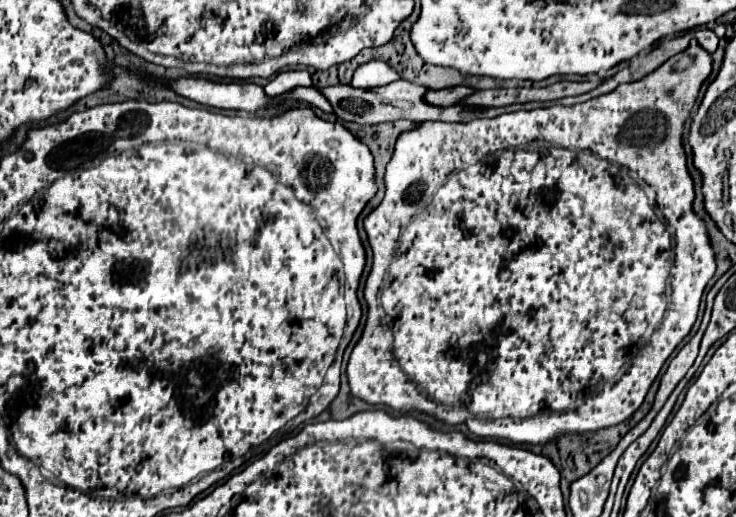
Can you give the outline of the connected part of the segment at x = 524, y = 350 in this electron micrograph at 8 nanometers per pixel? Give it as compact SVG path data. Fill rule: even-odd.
M691 40L687 50L671 56L665 64L661 64L655 72L649 72L645 78L629 84L619 84L613 92L591 98L583 104L555 104L549 108L535 108L531 112L519 110L511 114L501 114L491 120L471 120L467 124L423 122L419 128L403 132L397 140L391 164L385 172L387 194L383 202L363 222L369 244L373 248L373 268L365 286L365 300L369 304L367 324L363 330L363 338L353 348L347 366L353 396L369 404L385 404L399 412L421 410L445 424L467 424L469 430L479 438L505 439L515 444L545 444L561 434L593 432L627 420L641 406L663 362L689 334L697 318L705 286L715 274L715 254L705 224L695 216L691 206L695 190L681 144L683 124L691 112L691 106L695 104L701 84L709 74L711 56L697 44L697 40ZM631 172L639 172L639 180L643 180L649 190L655 192L655 202L663 218L659 218L649 206L647 194L629 176ZM413 186L435 186L433 200L429 204L421 202L421 196L413 196Z

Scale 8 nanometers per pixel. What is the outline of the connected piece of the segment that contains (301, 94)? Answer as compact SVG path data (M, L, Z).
M295 88L293 92L283 94L283 98L297 98L297 100L303 100L309 106L315 106L315 108L319 108L323 112L333 112L331 104L327 102L327 98L317 88Z

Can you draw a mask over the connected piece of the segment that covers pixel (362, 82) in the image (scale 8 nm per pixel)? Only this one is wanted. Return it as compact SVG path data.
M371 60L367 64L361 64L355 70L355 76L351 78L349 84L353 84L355 88L377 88L377 86L385 86L391 84L395 80L399 80L401 76L395 72L395 68L391 68L389 64L383 64L381 60Z

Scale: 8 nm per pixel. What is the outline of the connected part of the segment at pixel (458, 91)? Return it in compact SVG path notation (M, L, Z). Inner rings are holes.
M453 86L453 88L445 88L445 90L427 90L423 100L427 100L427 104L435 104L435 106L451 106L455 102L459 102L463 96L473 94L475 90L467 88L467 86Z

